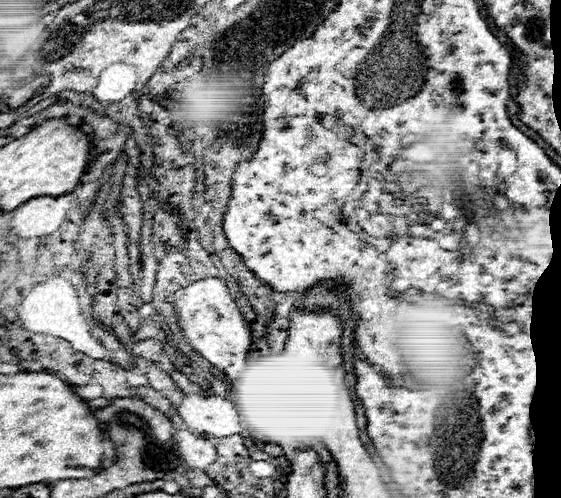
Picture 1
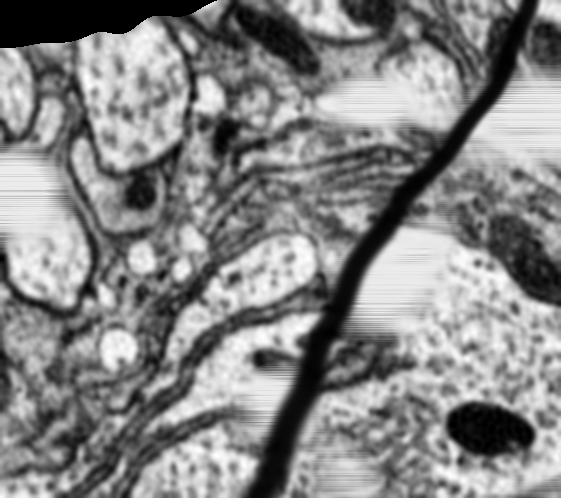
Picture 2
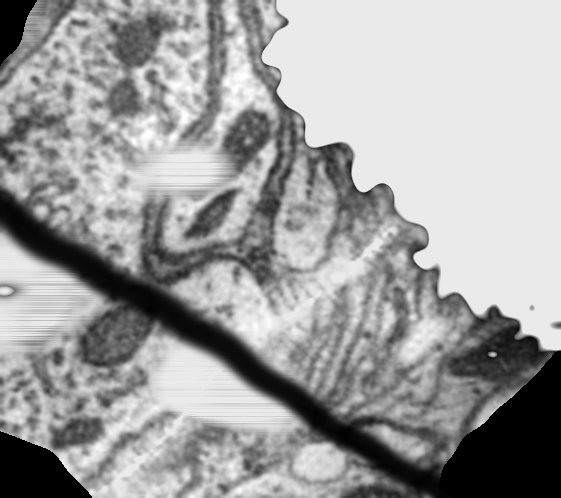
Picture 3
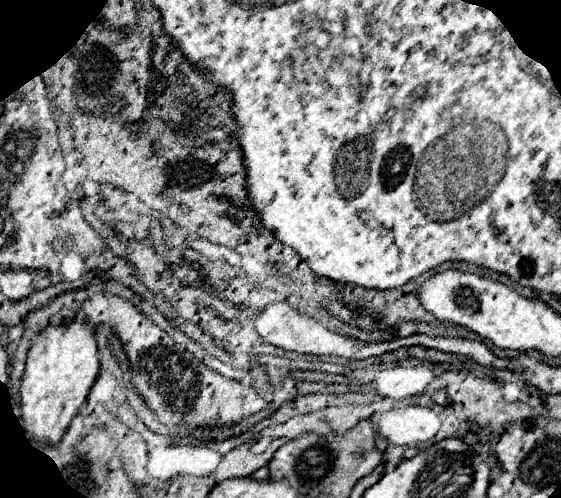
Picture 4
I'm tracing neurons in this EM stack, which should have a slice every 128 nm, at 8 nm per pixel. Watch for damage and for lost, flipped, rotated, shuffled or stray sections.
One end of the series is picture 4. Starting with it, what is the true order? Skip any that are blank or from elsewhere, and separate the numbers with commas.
4, 1, 3, 2

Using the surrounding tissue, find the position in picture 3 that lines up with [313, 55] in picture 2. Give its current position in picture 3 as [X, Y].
[455, 370]

